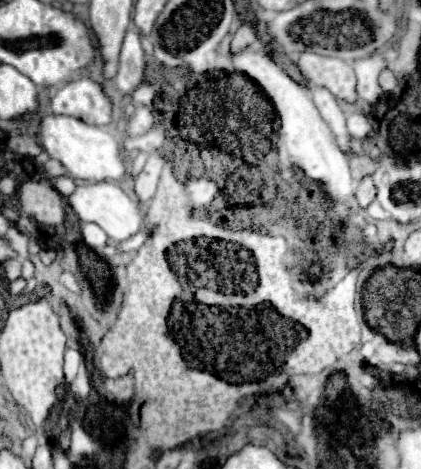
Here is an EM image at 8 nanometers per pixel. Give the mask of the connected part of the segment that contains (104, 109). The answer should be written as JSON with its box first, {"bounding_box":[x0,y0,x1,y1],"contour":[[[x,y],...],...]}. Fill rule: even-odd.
{"bounding_box":[50,77,112,125],"contour":[[[88,77],[66,83],[50,101],[54,115],[76,117],[90,125],[112,123],[112,107],[112,99],[104,93],[102,85]]]}

